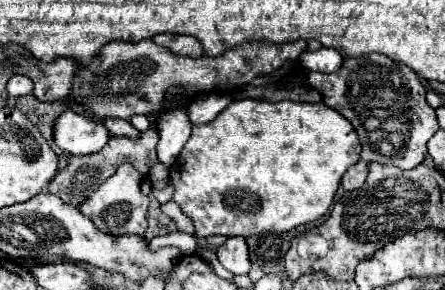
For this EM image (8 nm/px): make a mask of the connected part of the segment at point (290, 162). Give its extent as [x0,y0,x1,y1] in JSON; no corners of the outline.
[170,98,360,238]

